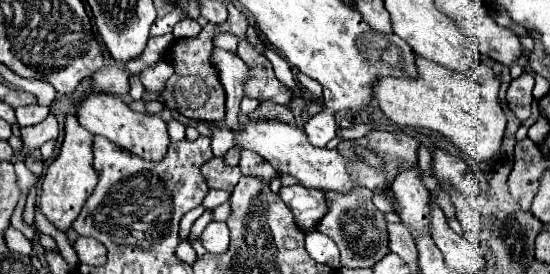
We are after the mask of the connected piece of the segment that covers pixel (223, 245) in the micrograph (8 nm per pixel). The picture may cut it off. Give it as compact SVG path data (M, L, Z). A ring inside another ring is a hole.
M210 222L204 228L204 232L200 234L200 244L210 254L222 254L222 252L226 252L228 244L230 244L226 222Z

